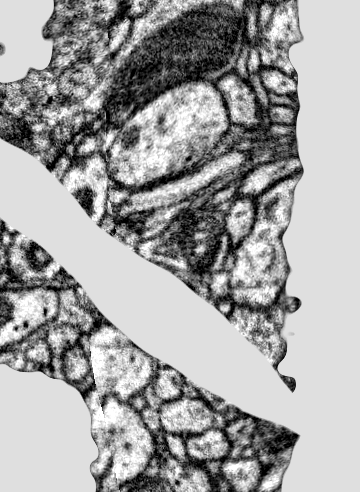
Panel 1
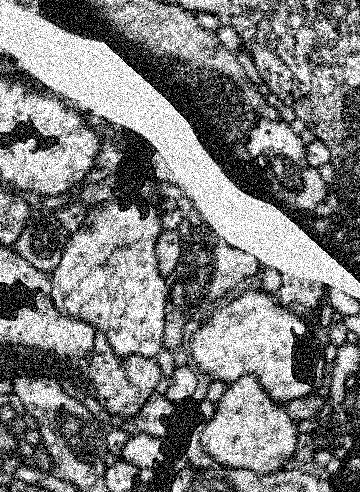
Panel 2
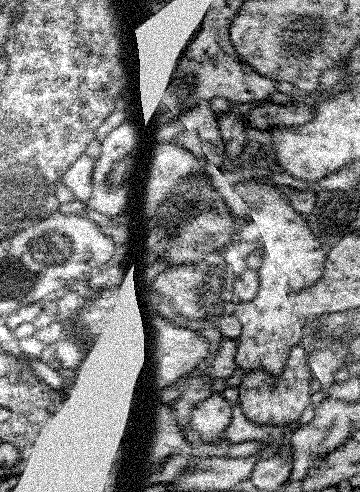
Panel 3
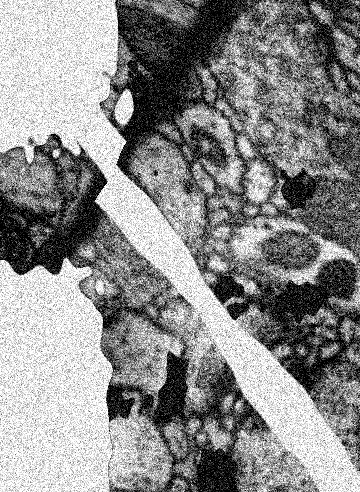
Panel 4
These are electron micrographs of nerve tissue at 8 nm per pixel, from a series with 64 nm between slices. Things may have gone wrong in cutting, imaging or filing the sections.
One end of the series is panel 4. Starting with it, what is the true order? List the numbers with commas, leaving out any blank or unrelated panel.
4, 3, 2, 1

